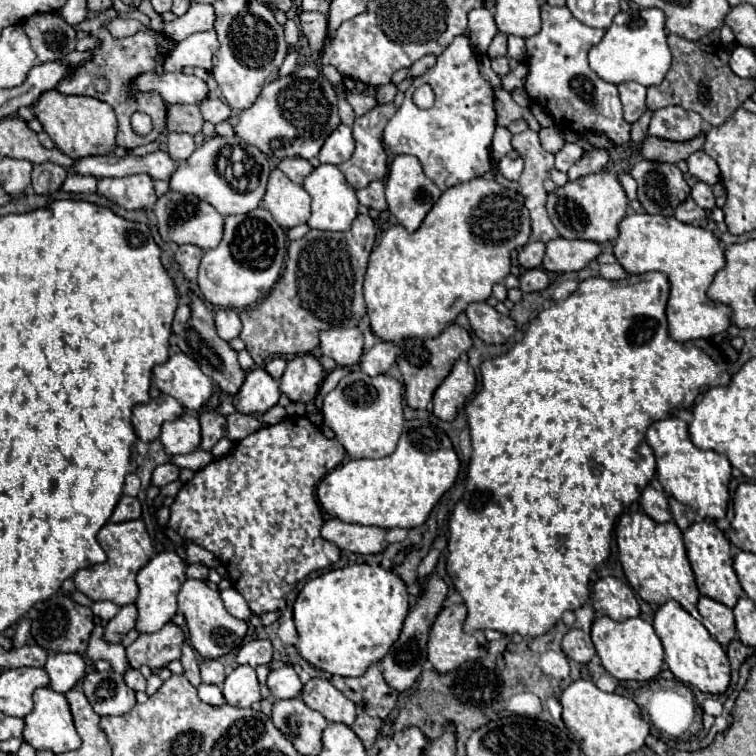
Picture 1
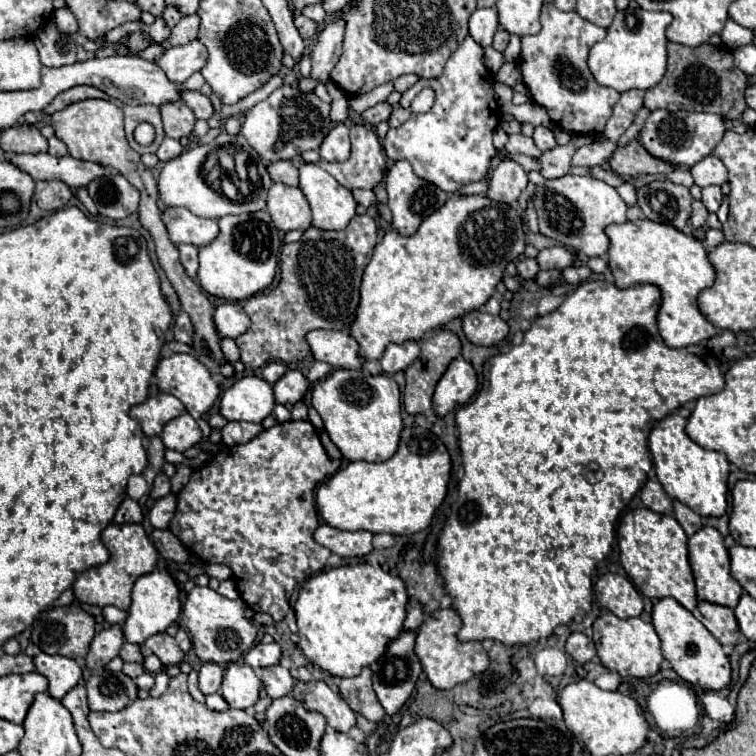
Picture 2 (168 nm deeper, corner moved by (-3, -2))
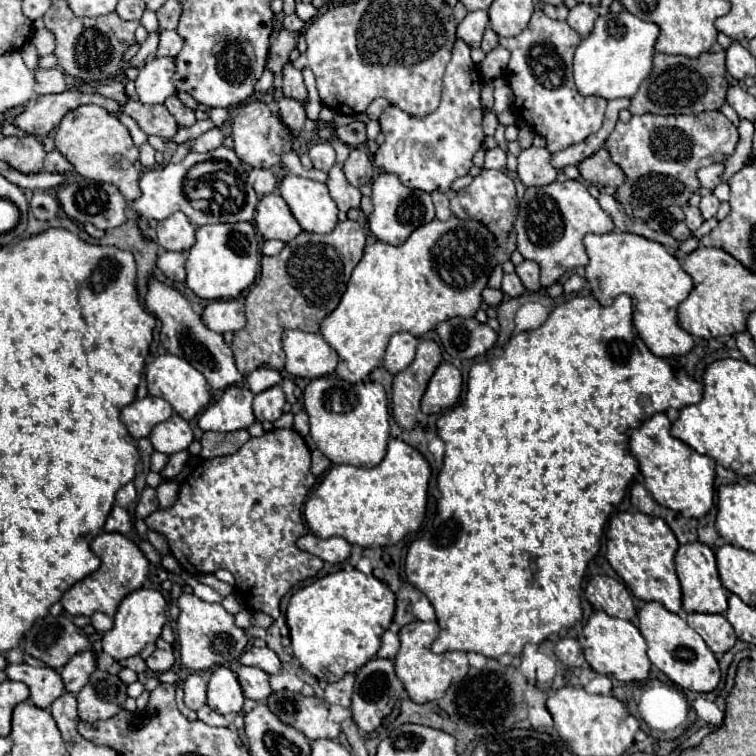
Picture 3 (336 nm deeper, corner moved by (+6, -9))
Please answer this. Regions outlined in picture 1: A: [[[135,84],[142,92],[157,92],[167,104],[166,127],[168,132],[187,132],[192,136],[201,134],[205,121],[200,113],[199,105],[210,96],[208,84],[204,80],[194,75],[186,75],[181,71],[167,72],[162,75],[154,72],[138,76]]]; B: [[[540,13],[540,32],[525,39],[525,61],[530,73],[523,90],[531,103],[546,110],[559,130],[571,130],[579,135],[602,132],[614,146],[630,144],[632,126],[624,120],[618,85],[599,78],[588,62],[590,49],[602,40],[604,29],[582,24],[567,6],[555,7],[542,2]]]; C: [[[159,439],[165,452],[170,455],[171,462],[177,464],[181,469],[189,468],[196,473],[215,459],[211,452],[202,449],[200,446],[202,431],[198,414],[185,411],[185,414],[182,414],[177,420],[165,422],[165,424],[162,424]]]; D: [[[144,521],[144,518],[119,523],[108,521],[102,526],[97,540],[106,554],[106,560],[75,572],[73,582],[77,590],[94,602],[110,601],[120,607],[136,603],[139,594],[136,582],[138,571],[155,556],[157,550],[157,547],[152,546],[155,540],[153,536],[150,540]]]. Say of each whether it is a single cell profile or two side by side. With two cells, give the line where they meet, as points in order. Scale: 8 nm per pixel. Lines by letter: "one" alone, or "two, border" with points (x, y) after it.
A: two, border (167, 105), (173, 103), (195, 103), (198, 105)
B: one
C: two, border (200, 447), (189, 453), (170, 456)
D: one

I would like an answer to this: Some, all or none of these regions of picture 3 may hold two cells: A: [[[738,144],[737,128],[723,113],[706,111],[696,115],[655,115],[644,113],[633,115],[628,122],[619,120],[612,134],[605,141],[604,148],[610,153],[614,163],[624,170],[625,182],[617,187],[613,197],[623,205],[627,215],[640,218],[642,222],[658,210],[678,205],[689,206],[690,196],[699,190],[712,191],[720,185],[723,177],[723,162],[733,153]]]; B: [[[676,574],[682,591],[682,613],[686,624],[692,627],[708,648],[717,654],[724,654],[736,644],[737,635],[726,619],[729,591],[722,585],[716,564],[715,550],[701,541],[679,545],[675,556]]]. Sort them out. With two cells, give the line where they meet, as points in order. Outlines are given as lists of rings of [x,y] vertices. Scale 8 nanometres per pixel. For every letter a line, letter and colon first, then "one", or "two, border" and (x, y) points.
A: two, border (722, 164), (711, 162), (705, 164), (696, 172), (698, 184), (701, 188)
B: two, border (684, 615), (690, 612), (709, 612), (724, 615)

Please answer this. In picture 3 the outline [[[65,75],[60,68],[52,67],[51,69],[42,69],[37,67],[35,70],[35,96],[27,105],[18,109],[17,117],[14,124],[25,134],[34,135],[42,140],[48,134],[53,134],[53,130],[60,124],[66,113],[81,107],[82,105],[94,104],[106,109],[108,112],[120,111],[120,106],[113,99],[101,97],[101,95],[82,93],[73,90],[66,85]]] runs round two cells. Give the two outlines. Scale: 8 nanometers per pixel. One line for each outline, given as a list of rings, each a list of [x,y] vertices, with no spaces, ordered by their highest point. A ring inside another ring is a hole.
[[[37,67],[35,70],[35,94],[63,93],[69,88],[64,77],[60,68],[42,69],[42,67]]]
[[[69,87],[63,93],[35,95],[27,105],[18,109],[13,122],[23,133],[42,140],[48,134],[53,134],[66,113],[87,104],[99,105],[108,112],[120,111],[120,106],[113,99]]]

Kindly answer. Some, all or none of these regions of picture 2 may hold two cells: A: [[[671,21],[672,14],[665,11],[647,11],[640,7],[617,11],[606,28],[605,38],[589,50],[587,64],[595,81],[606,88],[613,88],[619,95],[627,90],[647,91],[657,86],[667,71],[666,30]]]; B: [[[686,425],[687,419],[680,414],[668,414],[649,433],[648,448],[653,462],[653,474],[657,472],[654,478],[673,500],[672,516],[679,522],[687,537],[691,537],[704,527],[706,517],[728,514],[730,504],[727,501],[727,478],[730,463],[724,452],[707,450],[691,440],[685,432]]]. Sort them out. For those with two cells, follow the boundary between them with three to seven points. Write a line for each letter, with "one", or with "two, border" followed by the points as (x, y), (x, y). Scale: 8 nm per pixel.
A: one
B: two, border (673, 500), (676, 499), (685, 503), (705, 517)

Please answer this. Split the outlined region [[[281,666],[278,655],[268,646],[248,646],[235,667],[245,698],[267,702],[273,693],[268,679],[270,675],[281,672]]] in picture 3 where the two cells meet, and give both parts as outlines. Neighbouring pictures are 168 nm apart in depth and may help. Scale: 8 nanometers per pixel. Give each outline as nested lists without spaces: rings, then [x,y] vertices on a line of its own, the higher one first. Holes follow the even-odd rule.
[[[248,646],[242,656],[239,657],[237,665],[257,667],[268,675],[275,675],[275,673],[282,671],[282,664],[278,655],[268,646],[263,648]]]
[[[236,665],[235,672],[245,698],[253,699],[257,702],[267,702],[268,697],[273,693],[272,687],[268,682],[268,679],[270,679],[268,673],[257,667],[239,665]]]

